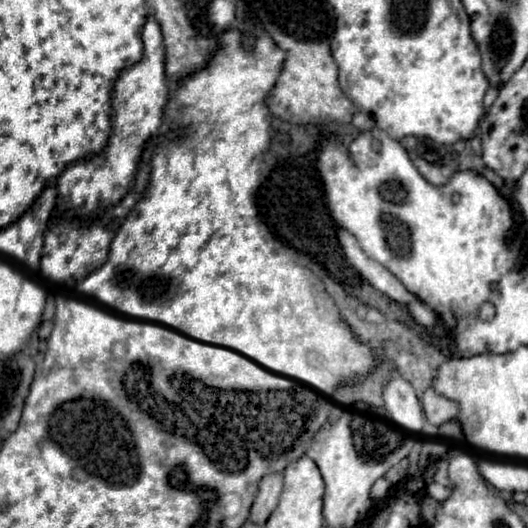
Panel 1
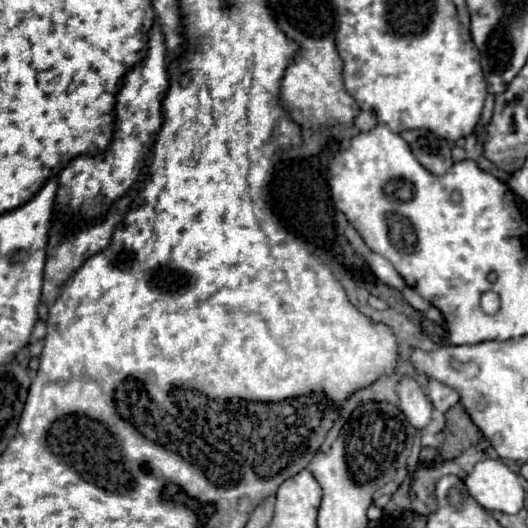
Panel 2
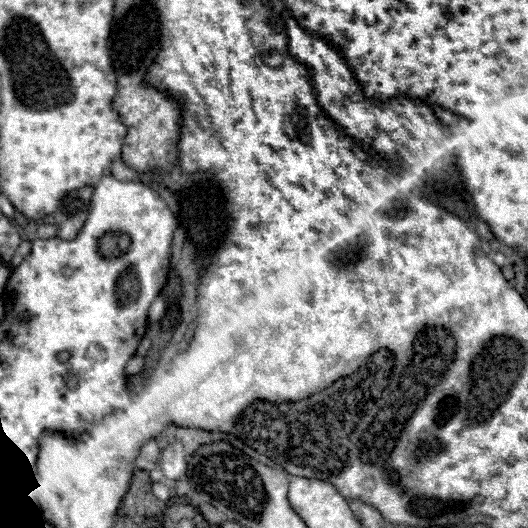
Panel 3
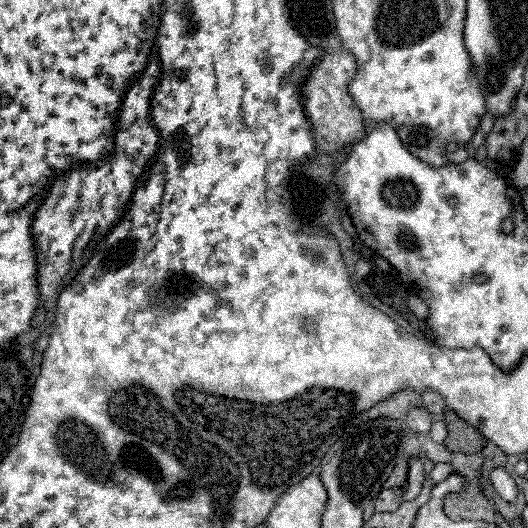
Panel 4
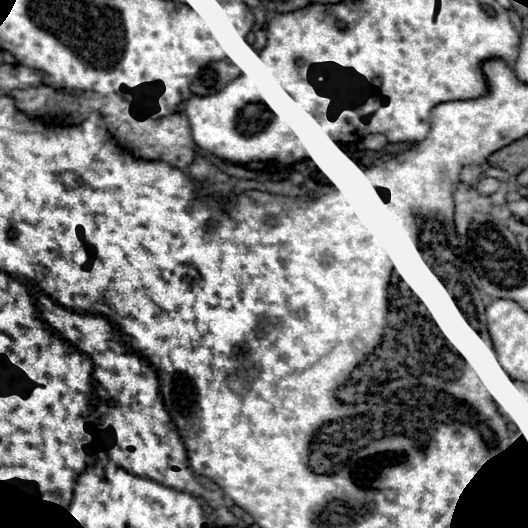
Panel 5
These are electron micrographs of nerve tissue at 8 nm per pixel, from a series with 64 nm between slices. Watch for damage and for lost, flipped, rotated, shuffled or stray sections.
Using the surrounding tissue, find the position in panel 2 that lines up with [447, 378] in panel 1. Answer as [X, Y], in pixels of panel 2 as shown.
[453, 365]

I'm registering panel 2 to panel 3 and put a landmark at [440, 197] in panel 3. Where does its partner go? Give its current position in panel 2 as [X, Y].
[70, 266]

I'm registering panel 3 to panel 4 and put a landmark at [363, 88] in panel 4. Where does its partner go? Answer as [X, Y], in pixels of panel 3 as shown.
[110, 134]

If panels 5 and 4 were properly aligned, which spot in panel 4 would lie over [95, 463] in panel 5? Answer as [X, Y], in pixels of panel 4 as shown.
[20, 205]

